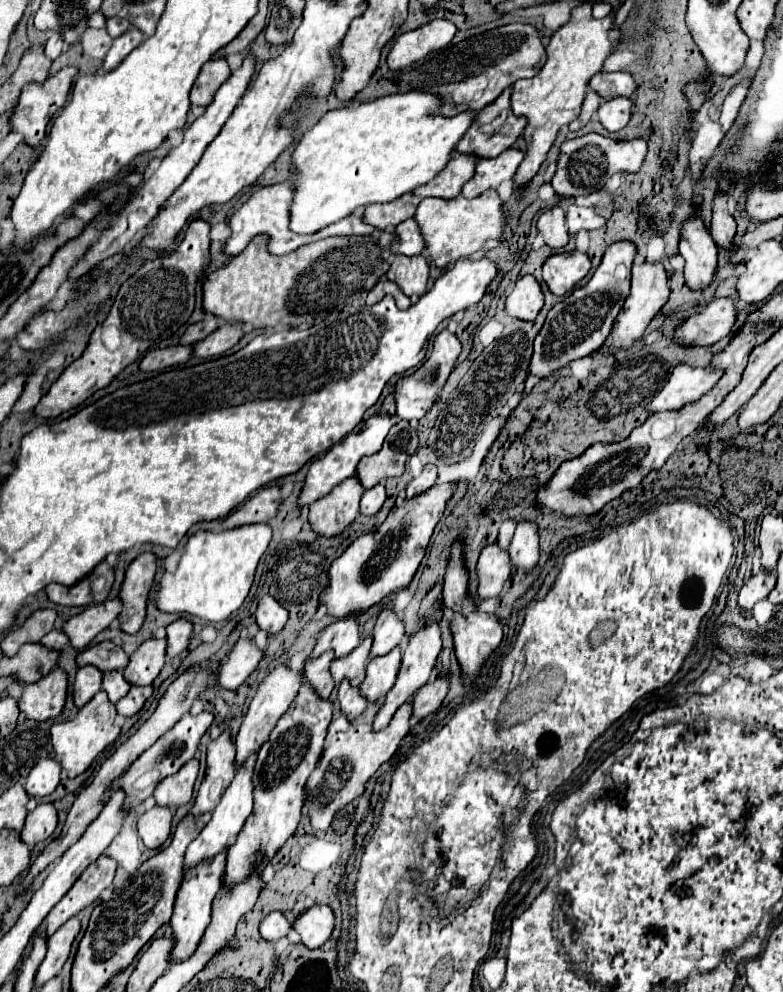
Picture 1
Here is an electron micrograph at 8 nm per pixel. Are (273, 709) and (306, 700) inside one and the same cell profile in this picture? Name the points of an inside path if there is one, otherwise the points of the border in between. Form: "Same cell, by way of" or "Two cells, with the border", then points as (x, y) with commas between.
Two cells, with the border (254, 759), (261, 746), (269, 739), (271, 730), (277, 725), (281, 716), (287, 712), (293, 700), (297, 697), (301, 686), (305, 683)

